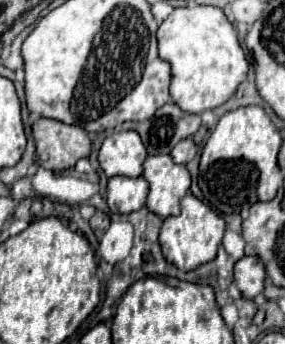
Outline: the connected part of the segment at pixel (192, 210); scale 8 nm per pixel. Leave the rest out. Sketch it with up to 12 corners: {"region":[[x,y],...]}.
{"region":[[195,198],[163,220],[163,256],[179,270],[215,258],[225,220]]}

